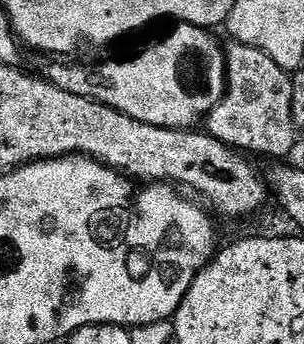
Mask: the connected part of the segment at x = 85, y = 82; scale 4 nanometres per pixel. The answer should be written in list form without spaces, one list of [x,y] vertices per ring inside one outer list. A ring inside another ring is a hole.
[[[179,24],[174,27],[176,30],[172,34],[167,34],[160,40],[156,46],[148,48],[144,54],[139,54],[136,58],[127,58],[124,62],[103,62],[100,66],[82,66],[81,63],[75,62],[79,60],[51,60],[44,70],[41,70],[42,77],[46,78],[48,82],[52,82],[57,88],[61,88],[65,92],[73,92],[73,96],[85,96],[92,98],[94,102],[105,104],[109,108],[113,108],[117,112],[121,112],[125,116],[129,116],[133,120],[141,120],[145,124],[153,124],[154,126],[164,126],[170,130],[189,130],[198,127],[200,123],[206,119],[215,105],[223,99],[223,93],[227,91],[227,63],[225,61],[224,51],[219,50],[219,42],[214,38],[210,29],[201,26],[189,26],[186,24]]]

